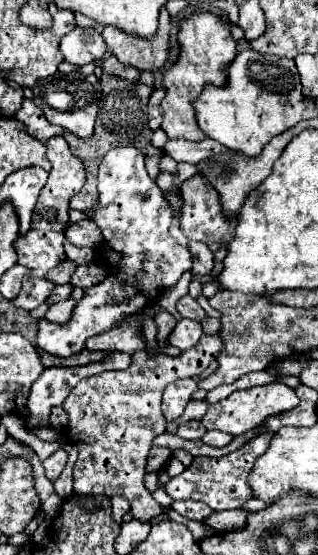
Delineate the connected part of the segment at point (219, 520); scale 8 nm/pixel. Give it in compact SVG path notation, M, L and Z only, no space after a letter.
M238 508L238 510L228 510L228 512L214 512L202 522L208 524L208 528L214 532L230 532L230 530L240 530L246 524L246 518L248 518L248 512Z

